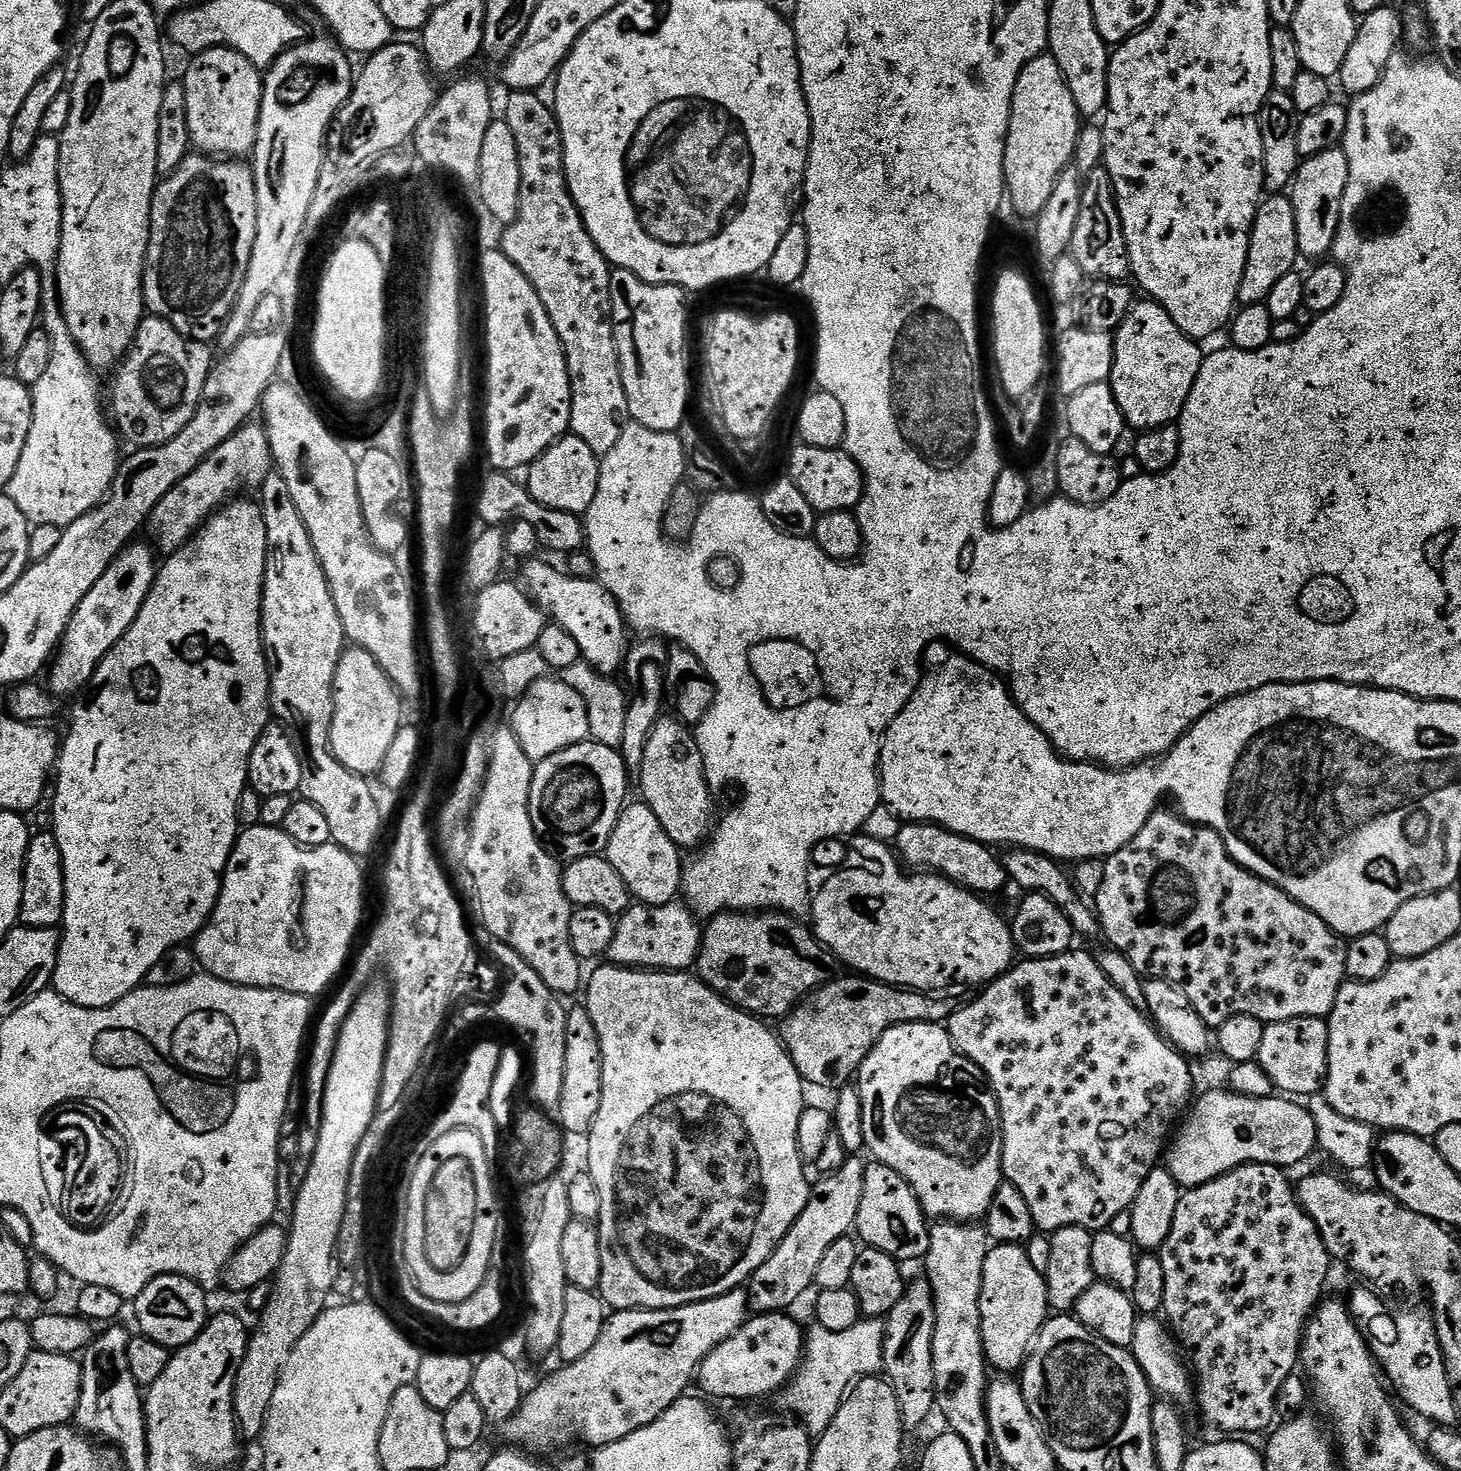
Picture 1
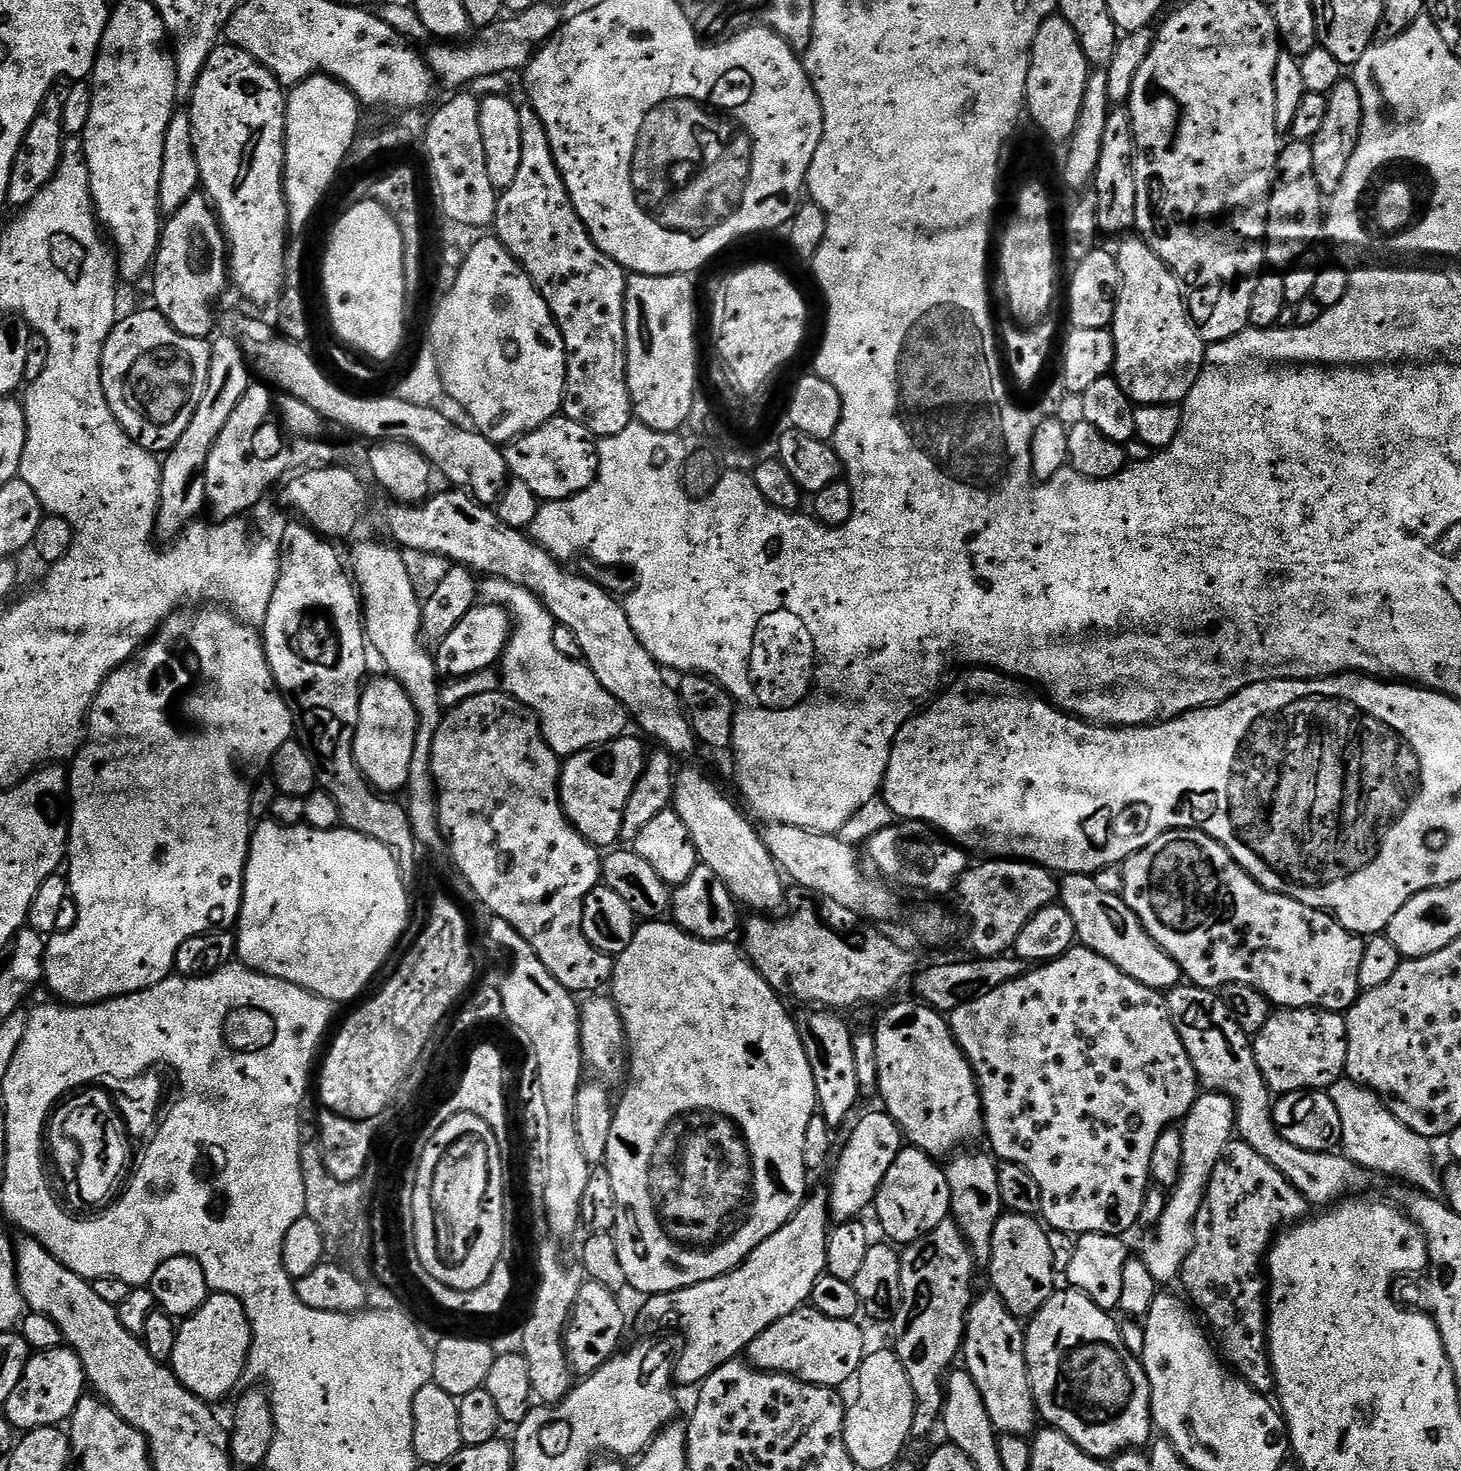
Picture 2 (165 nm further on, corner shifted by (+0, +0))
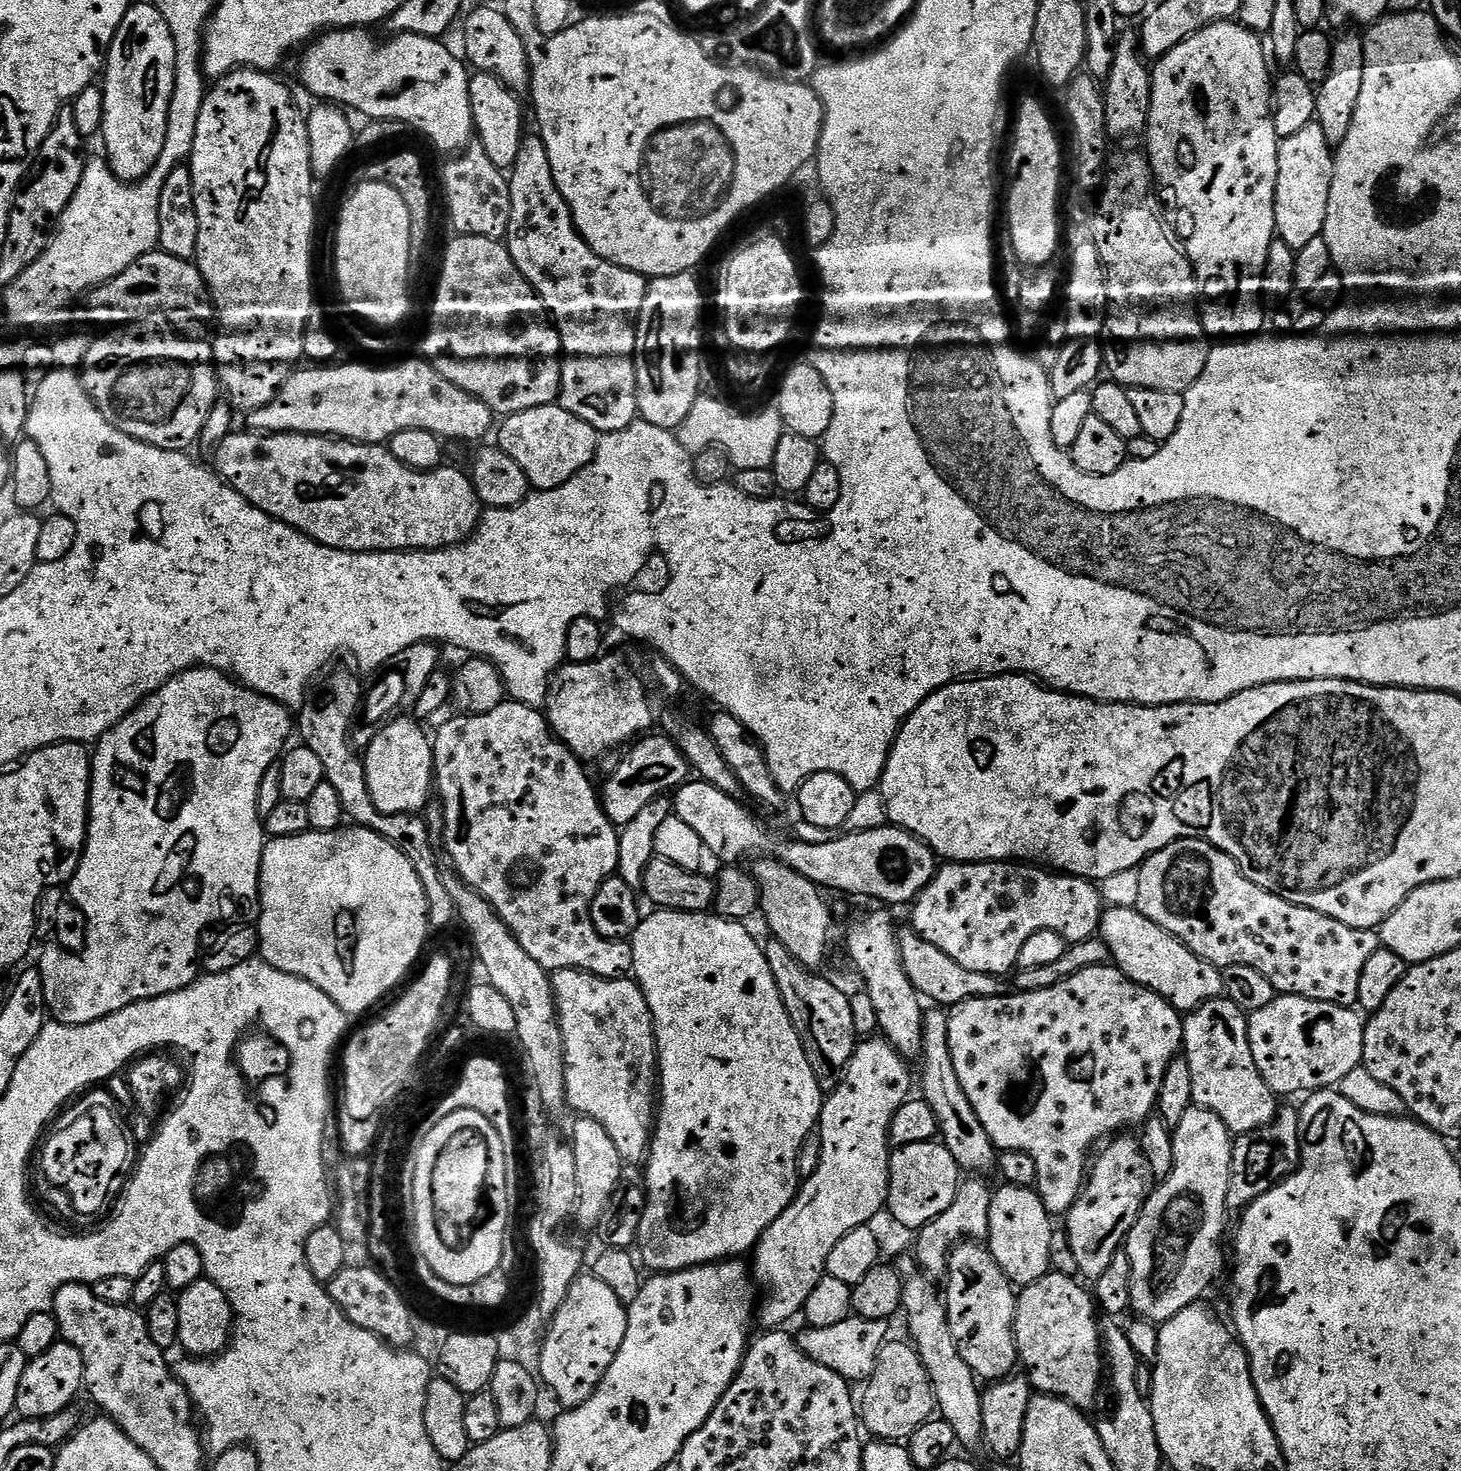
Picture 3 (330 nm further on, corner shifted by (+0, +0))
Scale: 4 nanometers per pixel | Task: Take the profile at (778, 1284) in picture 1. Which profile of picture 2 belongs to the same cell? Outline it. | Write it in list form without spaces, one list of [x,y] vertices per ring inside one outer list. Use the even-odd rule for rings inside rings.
[[[883,1110],[866,1113],[853,1126],[852,1133],[849,1134],[848,1141],[836,1160],[832,1185],[827,1185],[826,1188],[828,1211],[836,1224],[846,1224],[849,1220],[863,1217],[863,1212],[873,1207],[876,1195],[885,1187],[893,1171],[892,1163],[900,1156],[900,1147],[905,1147],[905,1144],[904,1134],[898,1122],[894,1122],[894,1118],[890,1118],[890,1114]]]

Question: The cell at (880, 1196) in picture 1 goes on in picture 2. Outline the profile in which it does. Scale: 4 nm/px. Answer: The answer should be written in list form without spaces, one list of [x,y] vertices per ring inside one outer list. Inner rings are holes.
[[[932,1162],[929,1164],[932,1165],[928,1168],[928,1176],[922,1177],[920,1184],[916,1184],[916,1180],[912,1176],[893,1175],[890,1184],[896,1188],[885,1186],[876,1195],[874,1201],[876,1220],[880,1223],[881,1230],[889,1236],[885,1237],[897,1245],[912,1244],[920,1236],[925,1236],[935,1224],[945,1219],[946,1205],[949,1203],[948,1173],[941,1165],[940,1168],[936,1165],[939,1163]]]

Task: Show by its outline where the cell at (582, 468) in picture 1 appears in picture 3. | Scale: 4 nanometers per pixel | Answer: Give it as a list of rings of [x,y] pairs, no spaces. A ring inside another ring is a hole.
[[[555,403],[503,417],[495,429],[495,436],[495,447],[510,454],[510,458],[518,462],[518,467],[521,468],[522,474],[526,474],[529,485],[533,489],[549,492],[570,482],[574,474],[581,472],[592,461],[600,448],[601,433],[596,432],[590,422],[574,418],[570,410]]]

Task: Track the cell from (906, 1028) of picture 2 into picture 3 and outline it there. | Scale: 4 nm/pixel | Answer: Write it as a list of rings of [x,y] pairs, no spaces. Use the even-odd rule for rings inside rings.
[[[880,911],[884,912],[866,913],[849,930],[848,956],[864,979],[863,987],[870,994],[870,1002],[874,1002],[883,1039],[893,1044],[901,1056],[916,1058],[920,1056],[926,1008],[925,1005],[920,1005],[922,997],[902,966],[900,938],[897,925],[892,925],[892,916],[888,913],[891,911]]]

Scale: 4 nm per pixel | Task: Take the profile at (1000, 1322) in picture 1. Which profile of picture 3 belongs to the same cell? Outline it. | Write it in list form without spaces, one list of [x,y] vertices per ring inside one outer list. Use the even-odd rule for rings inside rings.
[[[1013,1184],[997,1187],[990,1202],[990,1226],[986,1247],[994,1262],[1008,1275],[1016,1286],[1027,1286],[1038,1282],[1050,1271],[1050,1240],[1054,1220],[1046,1210],[1039,1191],[1035,1187],[1023,1188]]]

